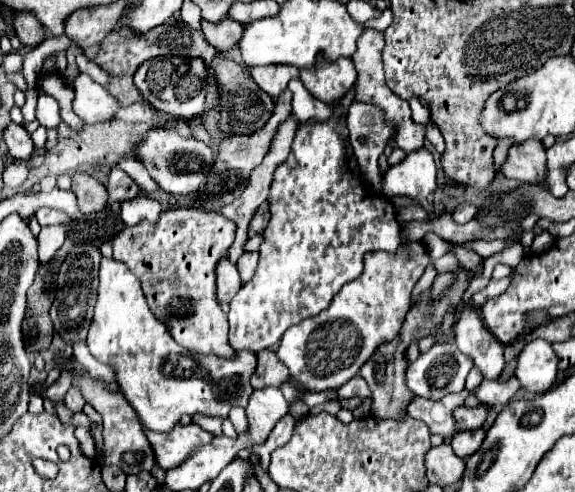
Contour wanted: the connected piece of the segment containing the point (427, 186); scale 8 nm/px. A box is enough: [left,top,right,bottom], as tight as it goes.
[382,148,436,213]

